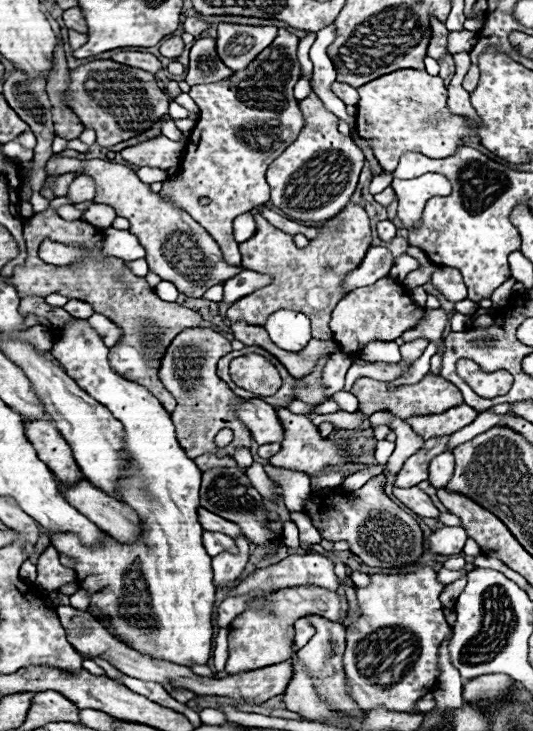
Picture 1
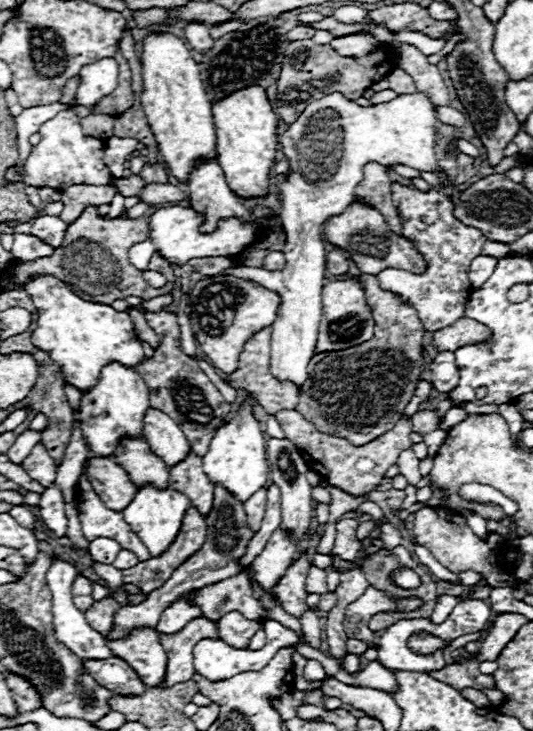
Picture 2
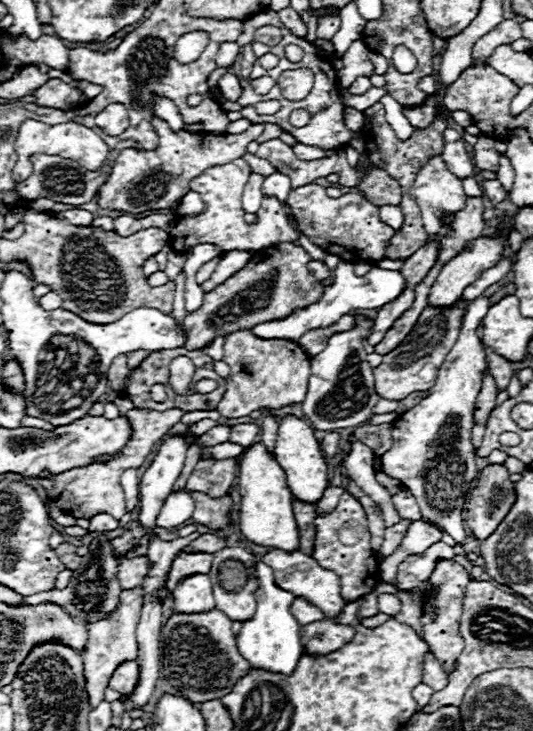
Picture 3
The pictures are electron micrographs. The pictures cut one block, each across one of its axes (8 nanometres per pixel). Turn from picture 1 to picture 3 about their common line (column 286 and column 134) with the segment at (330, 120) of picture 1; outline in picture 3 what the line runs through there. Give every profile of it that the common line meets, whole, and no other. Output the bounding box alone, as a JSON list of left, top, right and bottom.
[96,116,264,214]

